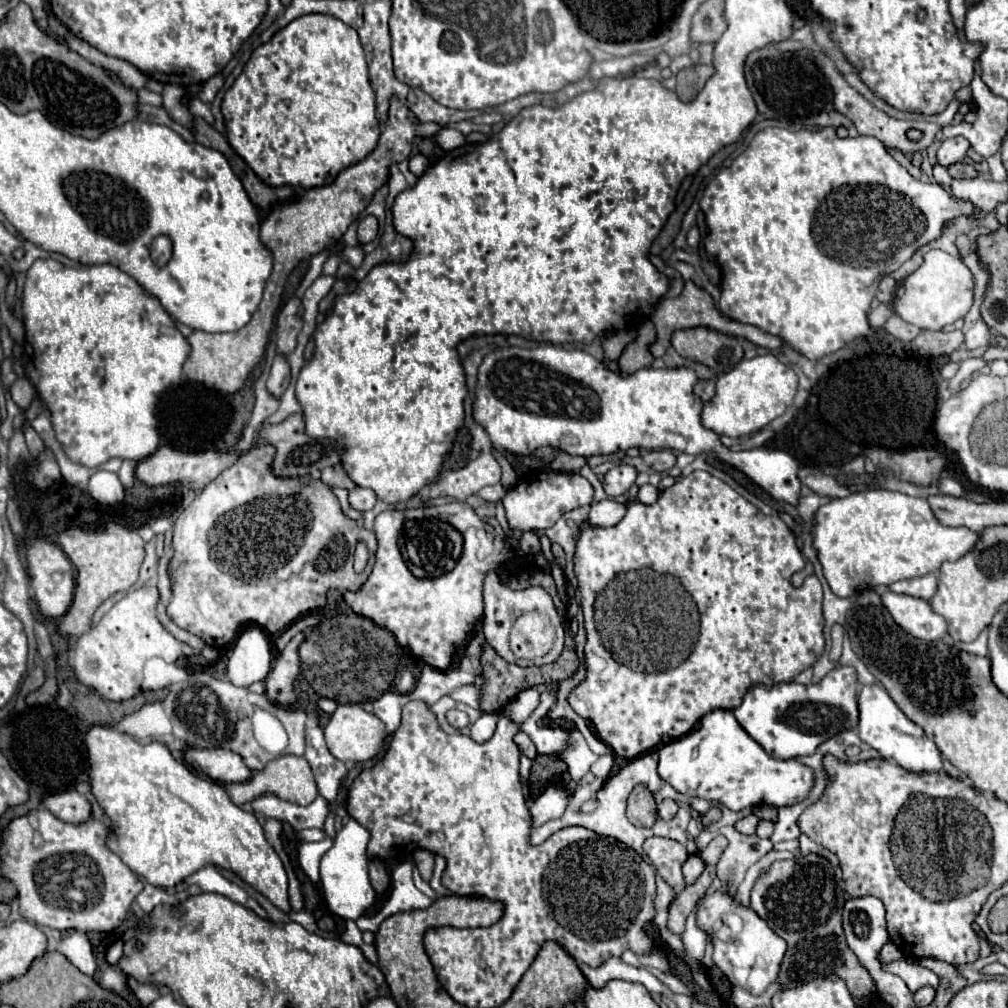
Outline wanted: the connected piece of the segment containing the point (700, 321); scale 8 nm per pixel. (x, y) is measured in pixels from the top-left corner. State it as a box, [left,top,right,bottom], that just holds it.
[648,280,784,358]

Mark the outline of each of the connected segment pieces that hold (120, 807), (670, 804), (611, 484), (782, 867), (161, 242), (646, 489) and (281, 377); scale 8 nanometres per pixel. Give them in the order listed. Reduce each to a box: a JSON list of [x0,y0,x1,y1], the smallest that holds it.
[[86,726,290,912],[658,800,678,820],[602,464,638,498],[752,856,876,1002],[150,234,172,266],[636,484,658,504],[266,354,290,398]]

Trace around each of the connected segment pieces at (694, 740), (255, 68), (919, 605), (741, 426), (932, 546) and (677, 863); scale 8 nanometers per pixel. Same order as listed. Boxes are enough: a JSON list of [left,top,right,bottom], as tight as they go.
[[658,710,816,812],[222,14,380,190],[882,590,946,642],[702,354,798,438],[814,490,980,598],[646,838,688,894]]

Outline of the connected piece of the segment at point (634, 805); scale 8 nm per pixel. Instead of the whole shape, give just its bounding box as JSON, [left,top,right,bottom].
[626,784,658,828]

